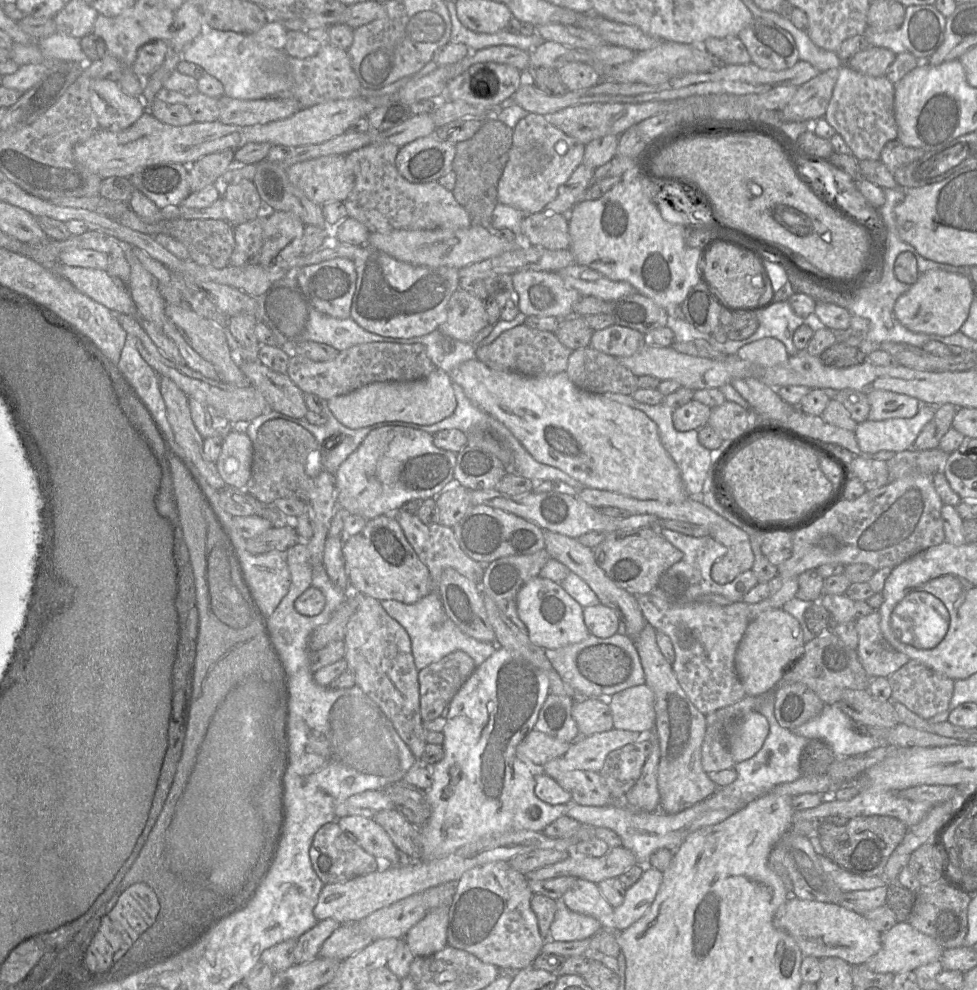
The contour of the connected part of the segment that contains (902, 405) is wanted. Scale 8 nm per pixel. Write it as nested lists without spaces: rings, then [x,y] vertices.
[[[875,390],[867,397],[870,404],[868,419],[872,421],[912,418],[923,404],[917,398],[888,390]]]

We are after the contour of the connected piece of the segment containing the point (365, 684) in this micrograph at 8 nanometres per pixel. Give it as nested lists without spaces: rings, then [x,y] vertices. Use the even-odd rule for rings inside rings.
[[[355,593],[355,600],[357,608],[346,625],[344,638],[347,669],[354,674],[356,685],[380,707],[418,760],[427,743],[420,712],[419,670],[414,663],[410,638],[405,629],[388,615],[379,600],[362,593]]]

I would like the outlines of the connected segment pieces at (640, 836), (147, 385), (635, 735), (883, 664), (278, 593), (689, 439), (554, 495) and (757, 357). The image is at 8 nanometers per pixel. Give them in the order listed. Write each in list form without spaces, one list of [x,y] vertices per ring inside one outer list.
[[[775,690],[763,695],[761,704],[757,708],[757,712],[762,714],[769,724],[769,733],[761,749],[753,757],[734,765],[737,777],[733,783],[718,787],[712,795],[692,807],[670,815],[660,810],[640,811],[621,802],[605,806],[570,803],[566,815],[585,826],[611,829],[621,838],[622,847],[633,852],[638,863],[648,867],[650,856],[655,851],[668,849],[675,852],[691,833],[722,822],[751,800],[768,793],[775,786],[793,782],[801,777],[826,775],[838,757],[831,746],[821,739],[799,736],[781,727],[775,719],[774,705]]]
[[[127,333],[117,367],[150,412],[167,445],[173,442],[173,432],[159,384],[160,377],[141,356],[136,347],[135,338],[129,333]]]
[[[612,728],[609,731],[579,737],[567,752],[558,758],[562,770],[599,772],[613,750],[639,741],[644,735],[635,731]]]
[[[878,611],[856,619],[857,654],[867,675],[888,677],[905,665],[909,657],[895,649],[883,636]]]
[[[222,525],[227,533],[238,558],[243,577],[260,612],[267,619],[276,609],[282,598],[287,594],[291,583],[290,572],[285,558],[285,552],[272,550],[263,554],[251,554],[246,549],[246,539],[236,529],[228,529]]]
[[[607,392],[603,394],[606,398],[618,402],[620,404],[638,409],[646,414],[652,421],[657,424],[659,436],[663,447],[670,454],[677,464],[685,490],[689,498],[699,498],[703,492],[704,482],[707,478],[709,470],[712,469],[717,454],[703,447],[698,441],[698,430],[678,431],[672,421],[674,410],[663,403],[657,405],[648,405],[636,401],[631,395],[623,395]]]
[[[496,489],[473,490],[471,491],[470,498],[472,506],[486,505],[498,508],[524,518],[536,524],[544,531],[552,531],[572,538],[578,538],[594,530],[612,532],[616,530],[633,530],[644,527],[656,528],[656,522],[659,520],[659,518],[650,514],[631,515],[624,519],[616,519],[604,515],[600,510],[579,499],[577,495],[567,495],[554,491],[545,493],[531,491],[524,495],[508,495]]]
[[[765,337],[743,346],[737,356],[764,367],[778,366],[789,358],[785,345],[772,337]]]

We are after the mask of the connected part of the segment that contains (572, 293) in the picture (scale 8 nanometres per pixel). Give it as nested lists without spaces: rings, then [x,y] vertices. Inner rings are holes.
[[[520,270],[512,274],[512,279],[518,294],[519,311],[526,317],[568,318],[573,315],[575,304],[582,298],[577,290],[565,284],[558,272]]]

